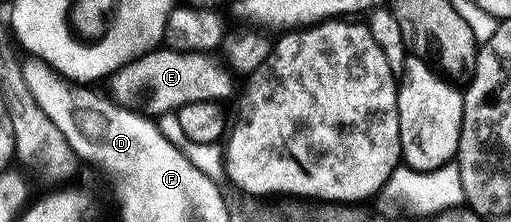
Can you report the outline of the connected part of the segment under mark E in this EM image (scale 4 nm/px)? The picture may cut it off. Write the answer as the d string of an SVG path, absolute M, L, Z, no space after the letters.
M157 47L151 49L148 53L143 53L138 59L134 59L130 63L126 63L121 69L116 70L111 77L107 78L106 85L108 85L107 92L110 94L112 100L118 102L122 107L134 110L135 113L143 113L145 117L151 117L153 119L160 118L163 113L175 113L177 109L186 107L186 103L198 103L199 101L218 101L223 102L224 97L228 97L232 93L232 80L234 80L233 74L229 72L227 68L224 68L218 61L216 63L215 56L207 53L183 53L177 49L169 49L167 47Z

